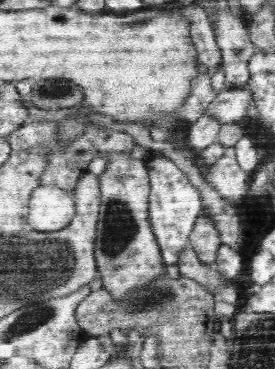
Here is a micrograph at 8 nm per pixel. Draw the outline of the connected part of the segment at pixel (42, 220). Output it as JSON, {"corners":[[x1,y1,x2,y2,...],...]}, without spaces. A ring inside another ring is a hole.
{"corners":[[40,184,32,191,28,223,38,231,56,231,66,227,75,214,72,190,52,184]]}

